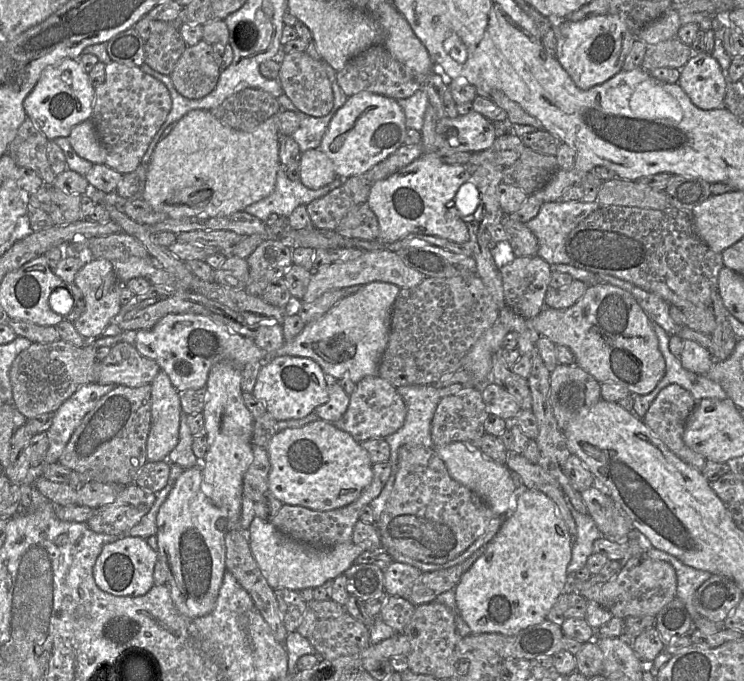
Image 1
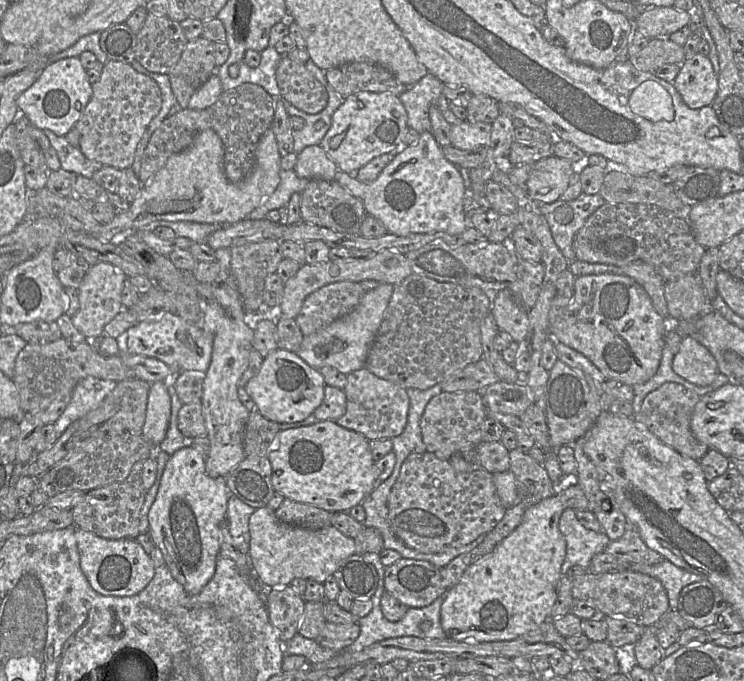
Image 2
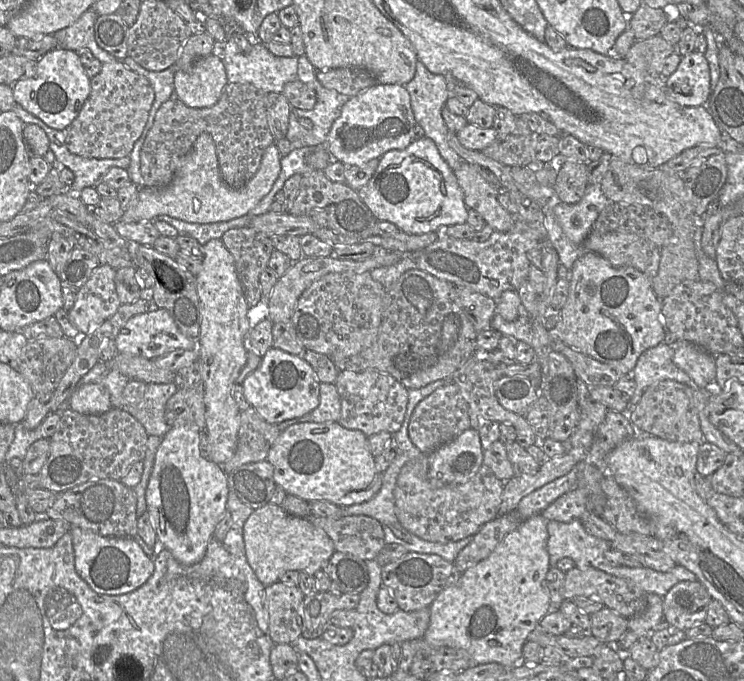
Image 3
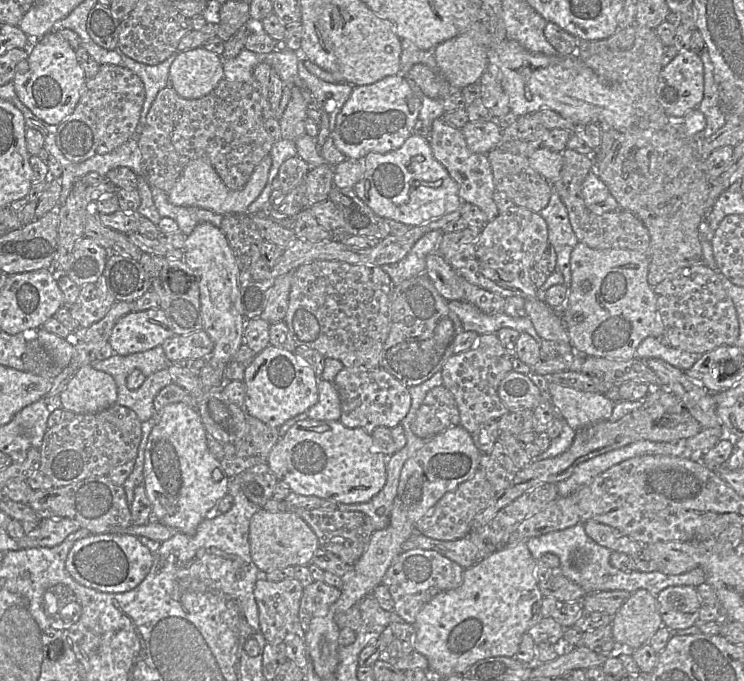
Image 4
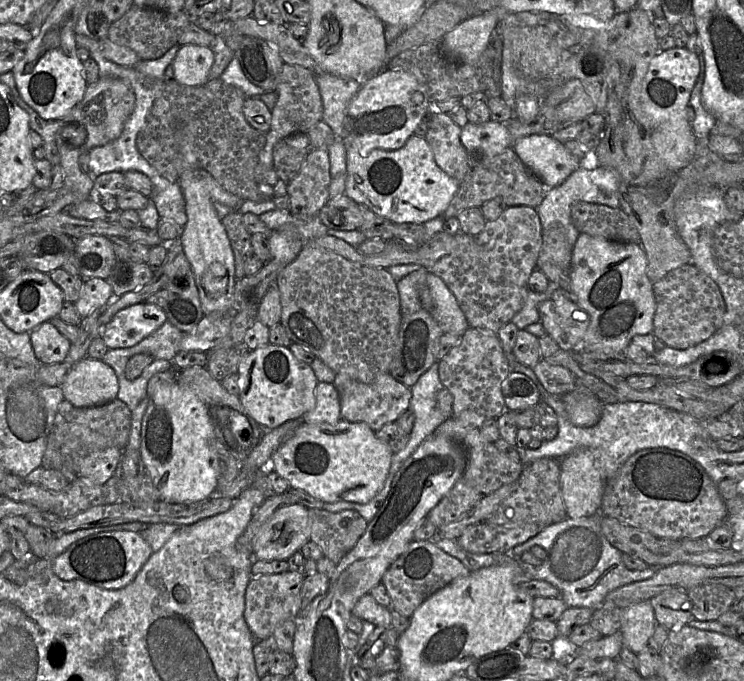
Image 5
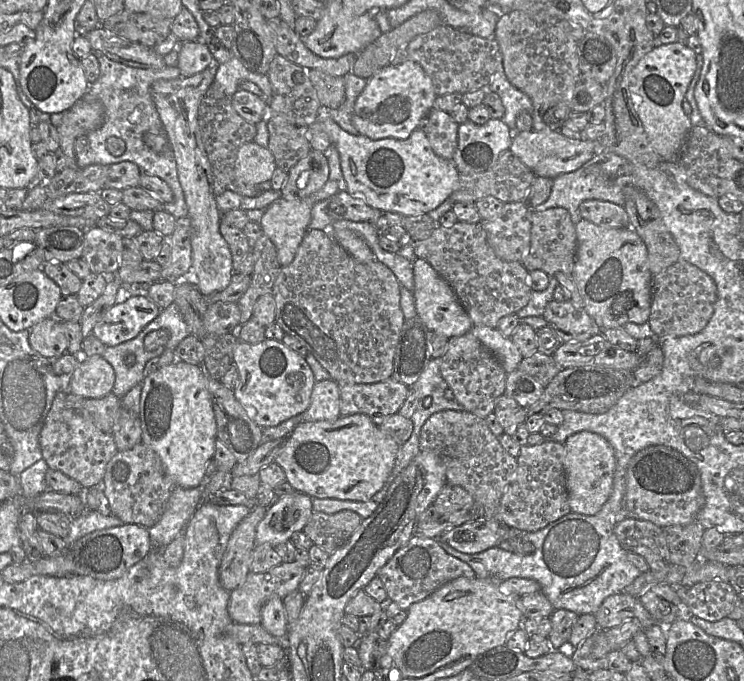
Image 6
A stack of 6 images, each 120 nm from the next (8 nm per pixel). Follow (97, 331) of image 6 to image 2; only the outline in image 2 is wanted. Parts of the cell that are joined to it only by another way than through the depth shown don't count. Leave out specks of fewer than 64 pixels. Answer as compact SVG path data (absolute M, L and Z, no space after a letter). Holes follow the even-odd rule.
M165 312L155 319L137 322L127 331L127 352L157 358L166 363L173 375L186 370L206 373L213 350L213 334L194 326L175 313Z

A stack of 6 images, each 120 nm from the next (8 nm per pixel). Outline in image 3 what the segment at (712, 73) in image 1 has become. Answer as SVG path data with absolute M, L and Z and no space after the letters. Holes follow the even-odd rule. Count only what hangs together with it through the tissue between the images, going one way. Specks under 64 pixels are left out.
M693 51L682 56L679 65L665 81L667 97L687 107L701 106L710 100L710 67L703 54Z

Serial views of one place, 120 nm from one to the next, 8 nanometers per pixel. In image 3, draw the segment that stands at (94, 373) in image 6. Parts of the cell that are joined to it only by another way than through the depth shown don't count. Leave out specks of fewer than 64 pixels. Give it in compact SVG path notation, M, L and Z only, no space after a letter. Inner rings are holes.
M100 384L78 386L68 401L69 408L84 415L103 414L112 409L110 393Z

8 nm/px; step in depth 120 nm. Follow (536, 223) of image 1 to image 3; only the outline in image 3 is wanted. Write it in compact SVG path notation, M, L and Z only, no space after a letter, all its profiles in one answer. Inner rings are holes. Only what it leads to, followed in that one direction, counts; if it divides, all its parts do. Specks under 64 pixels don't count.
M588 184L582 199L576 204L563 203L552 197L542 207L547 238L557 252L560 264L568 271L571 271L574 262L586 251L582 245L584 240L601 211L611 202L602 192L601 184Z

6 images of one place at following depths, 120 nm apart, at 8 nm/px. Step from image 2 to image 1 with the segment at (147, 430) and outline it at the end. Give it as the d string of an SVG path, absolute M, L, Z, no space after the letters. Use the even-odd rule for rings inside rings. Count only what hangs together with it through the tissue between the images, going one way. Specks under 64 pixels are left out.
M160 370L151 383L151 426L146 453L149 462L164 461L179 441L182 413L178 391Z

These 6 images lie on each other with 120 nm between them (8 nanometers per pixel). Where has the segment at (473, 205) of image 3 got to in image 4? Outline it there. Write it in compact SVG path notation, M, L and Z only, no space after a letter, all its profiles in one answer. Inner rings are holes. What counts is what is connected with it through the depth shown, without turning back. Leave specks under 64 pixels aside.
M437 118L431 125L429 143L435 159L448 171L459 187L459 197L462 202L478 206L491 221L499 215L493 200L495 193L493 173L487 155L473 153L466 145L461 129L455 128L441 118Z

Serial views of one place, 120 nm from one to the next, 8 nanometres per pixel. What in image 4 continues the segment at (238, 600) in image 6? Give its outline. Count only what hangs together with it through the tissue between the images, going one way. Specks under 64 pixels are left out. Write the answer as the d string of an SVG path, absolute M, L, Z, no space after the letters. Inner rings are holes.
M259 578L254 588L261 632L269 644L279 644L290 634L302 634L299 608L303 587L296 578L272 582Z

